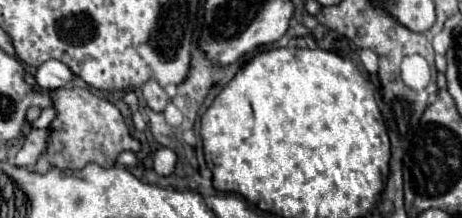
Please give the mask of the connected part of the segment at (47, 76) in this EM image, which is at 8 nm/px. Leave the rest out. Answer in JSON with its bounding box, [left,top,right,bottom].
[35,60,73,90]

